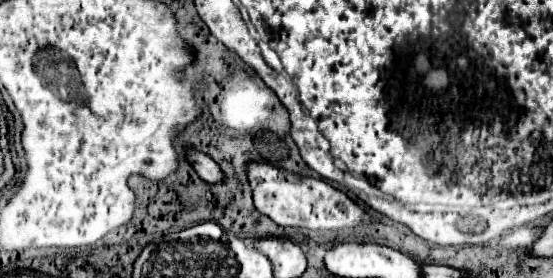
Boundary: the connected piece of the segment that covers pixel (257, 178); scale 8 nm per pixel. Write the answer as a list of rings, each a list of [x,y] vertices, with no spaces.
[[[246,163],[248,181],[252,187],[254,207],[282,227],[304,227],[304,229],[344,229],[360,223],[374,221],[360,205],[348,195],[334,189],[322,179],[302,177],[268,163]]]

